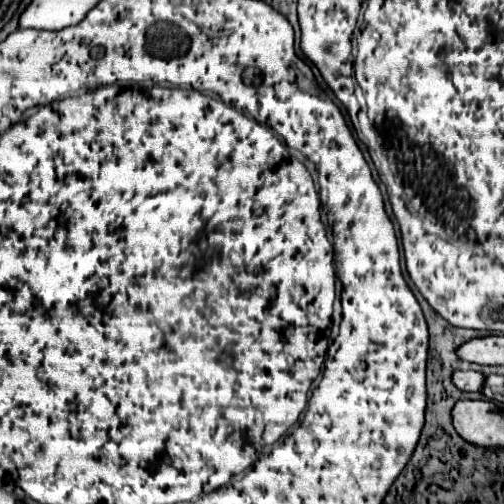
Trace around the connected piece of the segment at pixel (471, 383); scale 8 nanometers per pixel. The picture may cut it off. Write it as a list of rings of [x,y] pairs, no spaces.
[[[457,371],[453,375],[453,383],[461,391],[481,391],[485,385],[485,375],[477,371]]]

